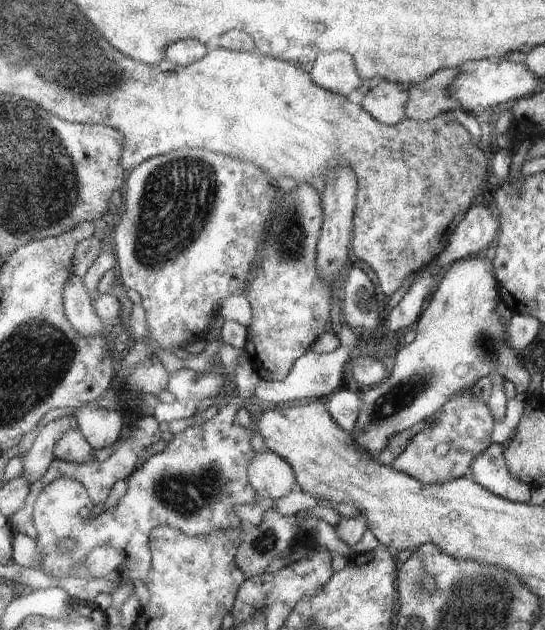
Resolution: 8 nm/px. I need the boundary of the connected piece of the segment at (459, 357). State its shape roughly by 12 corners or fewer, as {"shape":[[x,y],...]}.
{"shape":[[483,253],[443,269],[414,341],[358,390],[350,435],[394,435],[493,372],[525,396]]}

